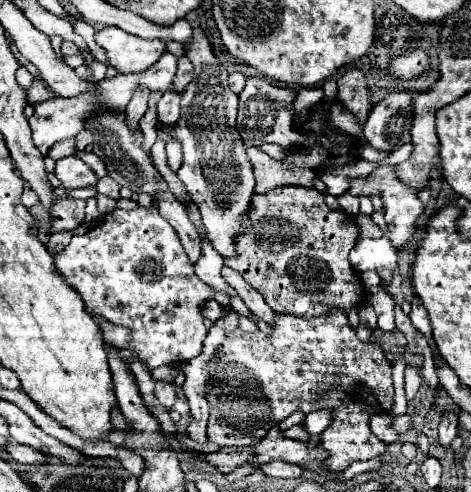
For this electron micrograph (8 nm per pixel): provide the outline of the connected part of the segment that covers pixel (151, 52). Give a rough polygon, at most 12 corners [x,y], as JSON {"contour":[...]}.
{"contour":[[120,28],[94,34],[120,74],[146,72],[164,52],[162,40]]}

